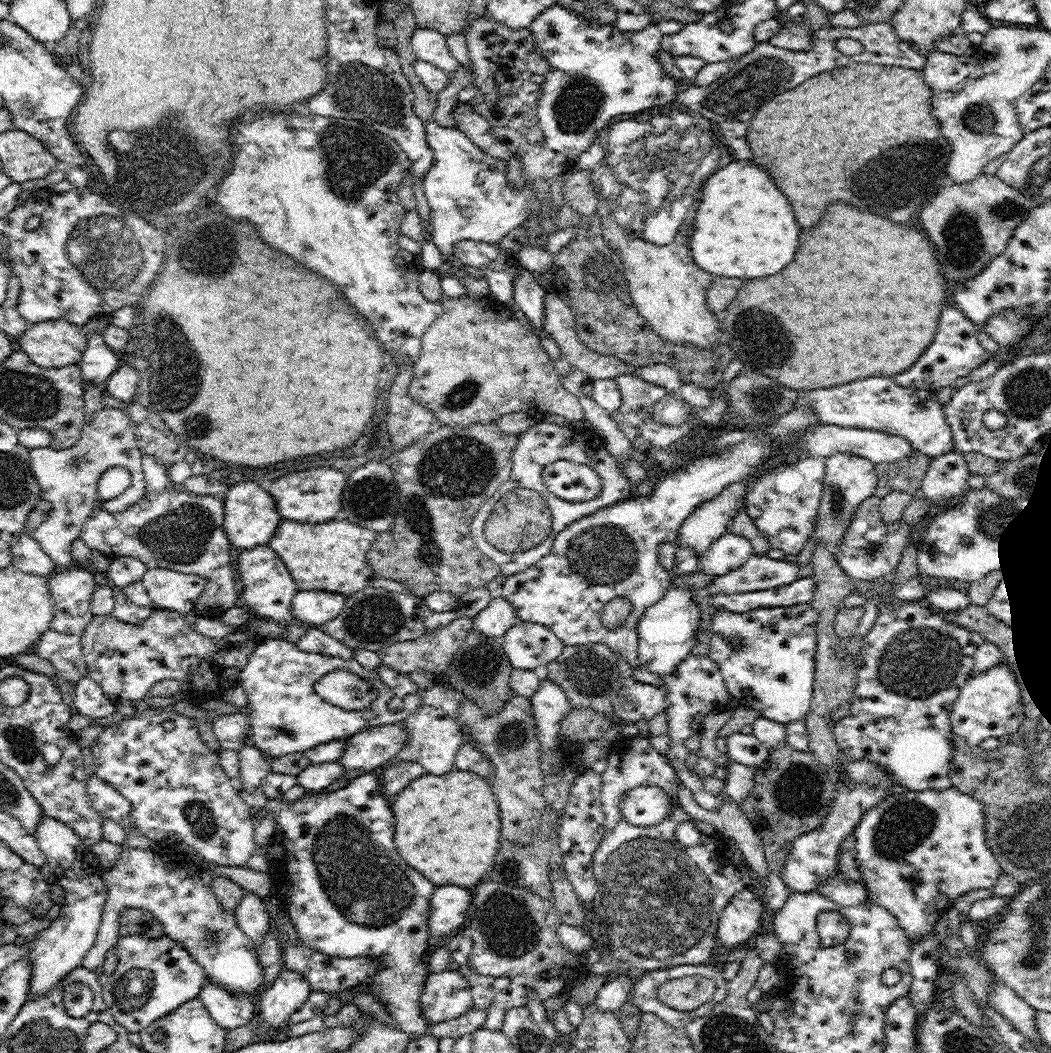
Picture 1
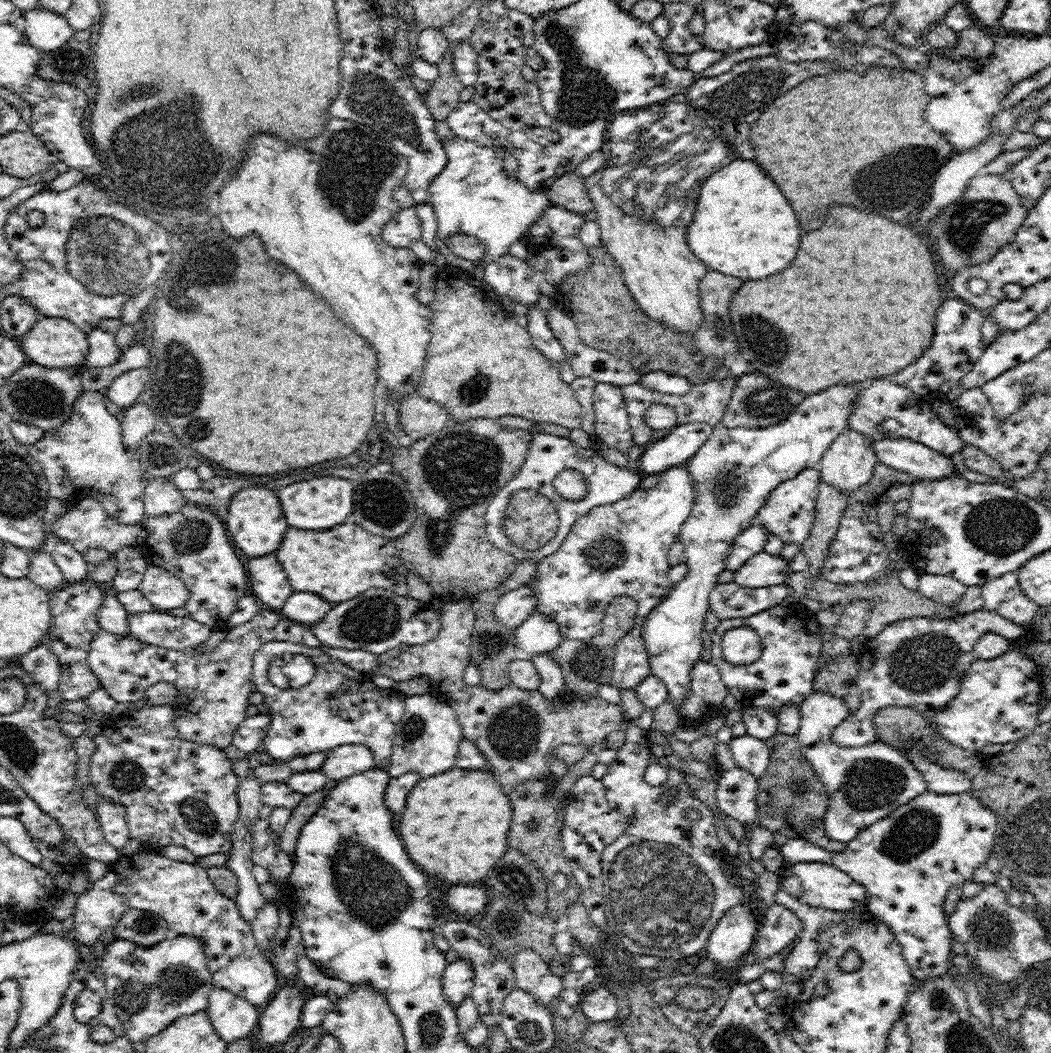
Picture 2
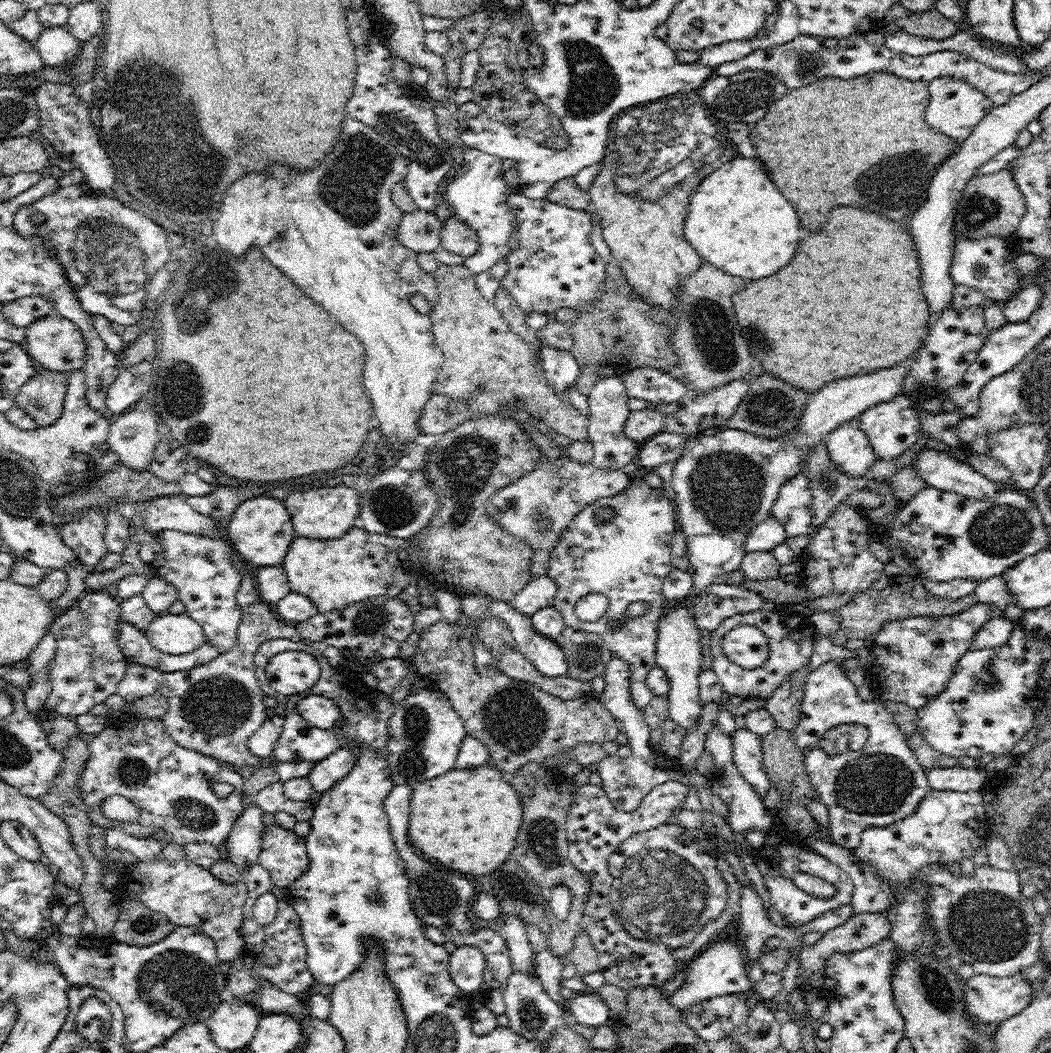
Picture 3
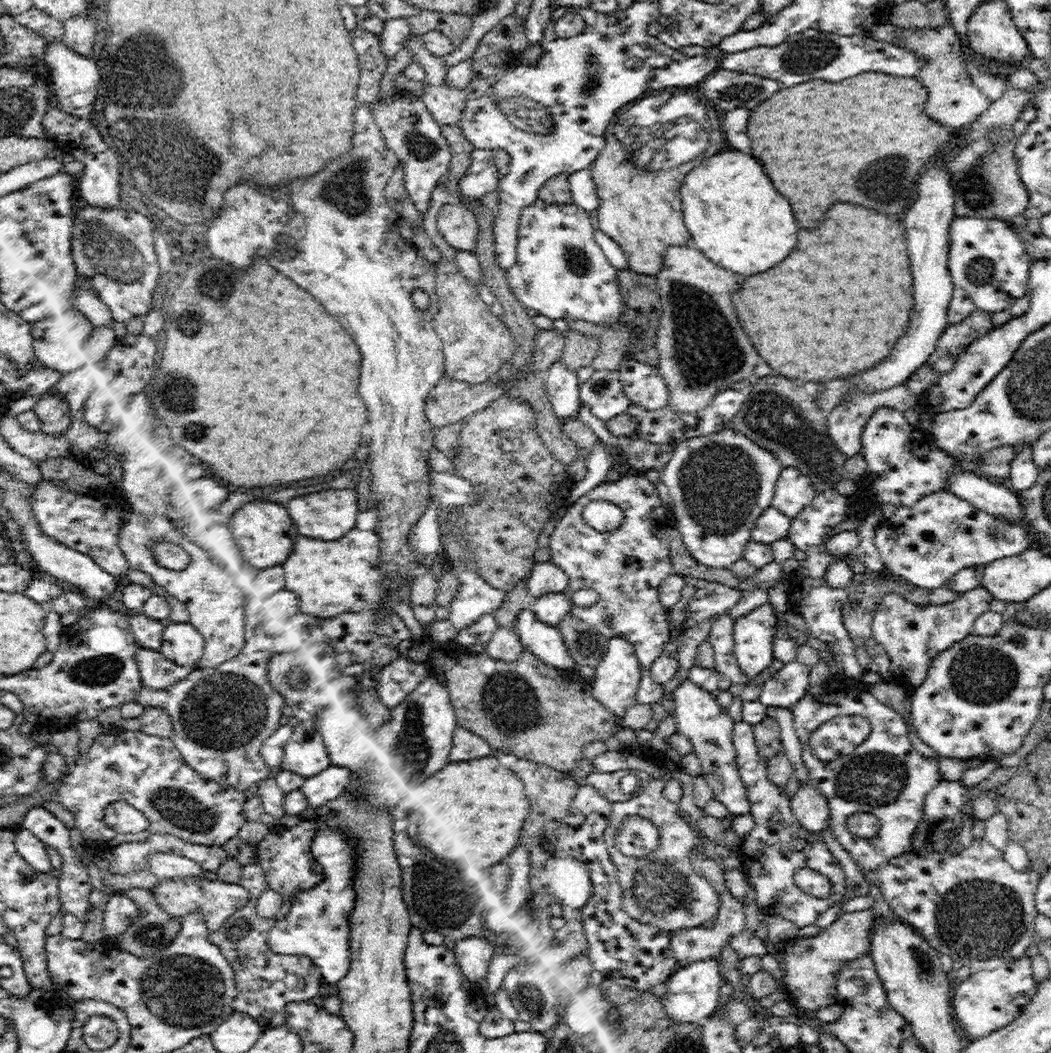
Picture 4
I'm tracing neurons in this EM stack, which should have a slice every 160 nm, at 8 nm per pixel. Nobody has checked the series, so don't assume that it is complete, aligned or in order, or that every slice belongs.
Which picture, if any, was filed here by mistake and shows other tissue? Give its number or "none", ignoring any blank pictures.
none

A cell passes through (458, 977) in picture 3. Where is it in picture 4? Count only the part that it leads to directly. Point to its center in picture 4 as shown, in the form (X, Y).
(474, 955)

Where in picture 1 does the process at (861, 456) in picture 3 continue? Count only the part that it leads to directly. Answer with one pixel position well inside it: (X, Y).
(849, 479)

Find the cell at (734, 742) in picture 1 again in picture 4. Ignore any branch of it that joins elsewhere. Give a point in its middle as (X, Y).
(779, 846)

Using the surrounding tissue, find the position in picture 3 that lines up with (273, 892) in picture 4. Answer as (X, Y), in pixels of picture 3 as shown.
(269, 887)

